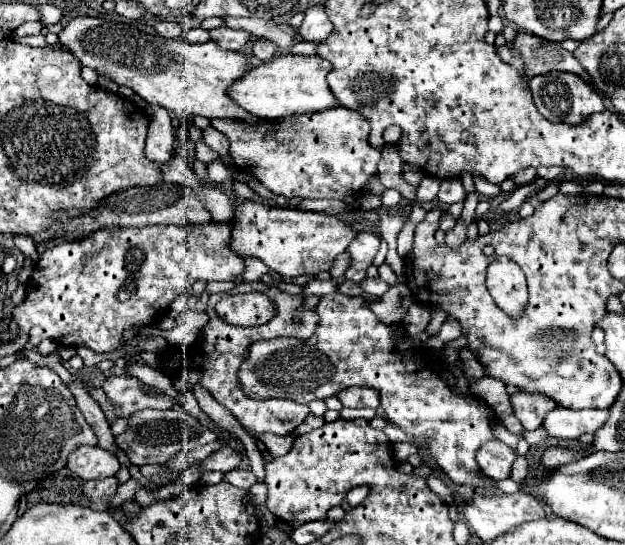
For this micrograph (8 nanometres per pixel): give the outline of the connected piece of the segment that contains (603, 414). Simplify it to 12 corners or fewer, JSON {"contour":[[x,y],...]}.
{"contour":[[556,407],[544,429],[556,439],[596,433],[608,411]]}

